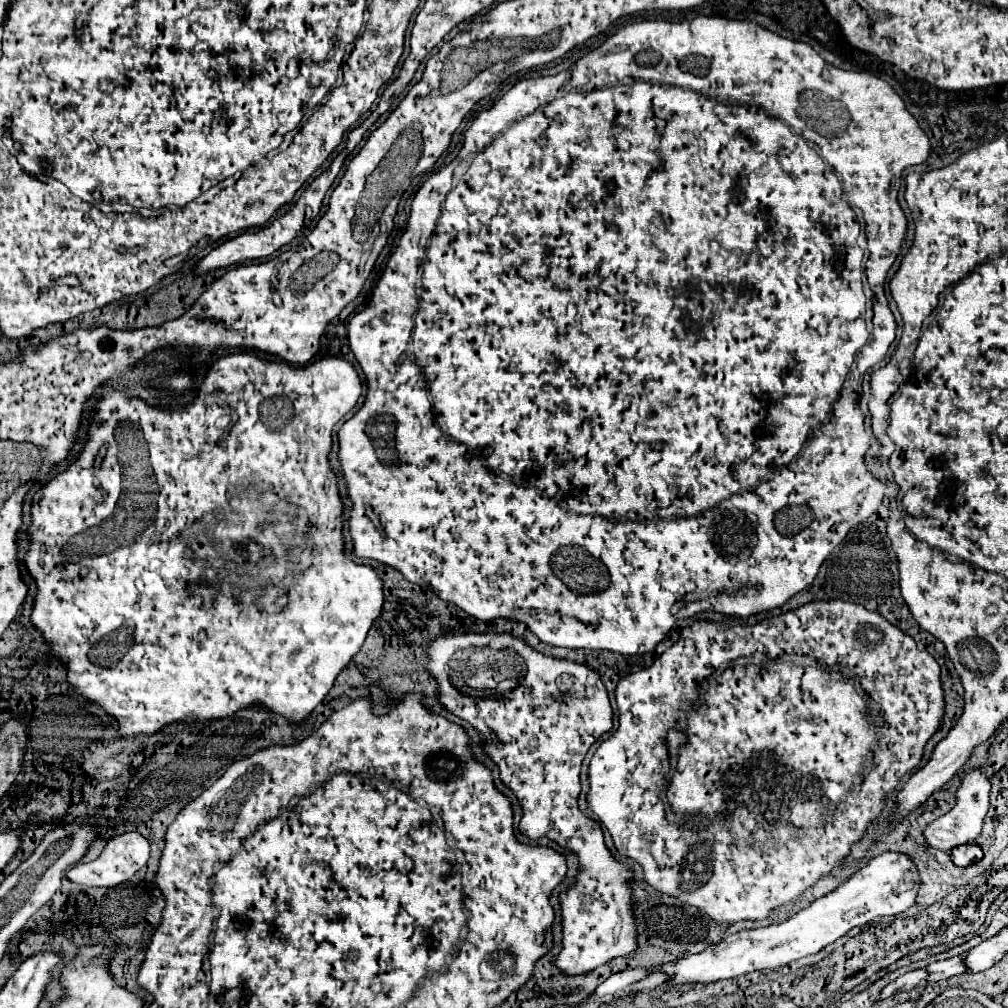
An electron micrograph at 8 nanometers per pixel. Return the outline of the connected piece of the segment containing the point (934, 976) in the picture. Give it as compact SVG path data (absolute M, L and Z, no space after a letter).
M964 954L962 956L952 956L940 962L934 962L928 966L928 982L938 982L938 980L948 980L952 976L968 972L968 966L964 966Z

